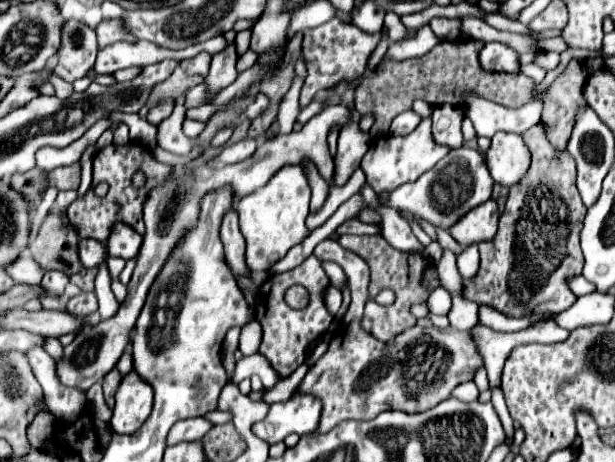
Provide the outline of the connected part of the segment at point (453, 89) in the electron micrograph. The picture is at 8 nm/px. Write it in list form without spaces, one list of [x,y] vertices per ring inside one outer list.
[[[442,41],[442,45],[436,45],[430,53],[426,53],[424,57],[420,59],[406,59],[406,61],[386,61],[386,65],[382,65],[382,69],[378,69],[378,77],[370,77],[370,81],[362,81],[362,89],[358,89],[356,93],[356,111],[364,117],[368,113],[374,115],[374,125],[370,129],[370,137],[384,137],[388,135],[388,129],[390,129],[390,123],[396,115],[412,109],[412,101],[414,99],[422,99],[426,103],[432,103],[432,105],[446,105],[446,103],[454,103],[458,107],[462,107],[466,103],[466,97],[464,93],[474,93],[478,97],[484,97],[484,99],[492,99],[500,105],[515,108],[522,105],[522,93],[528,93],[528,79],[527,76],[522,74],[522,79],[518,81],[518,75],[506,75],[506,73],[484,73],[478,65],[478,49],[482,49],[484,43],[480,41],[474,41],[470,45],[462,43],[454,43],[454,41]]]

